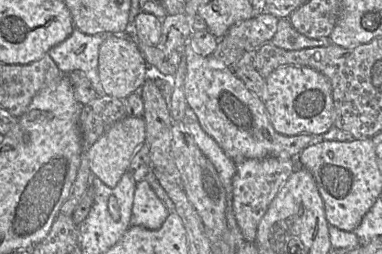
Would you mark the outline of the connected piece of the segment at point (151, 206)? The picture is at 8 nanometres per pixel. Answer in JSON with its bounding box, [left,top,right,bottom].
[130,179,170,230]

